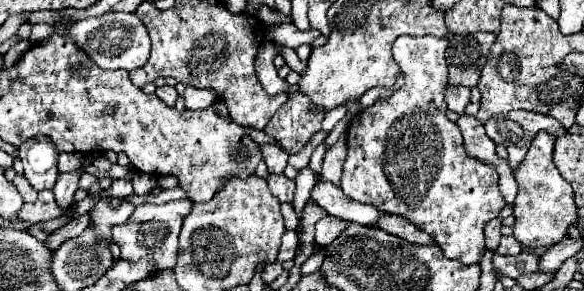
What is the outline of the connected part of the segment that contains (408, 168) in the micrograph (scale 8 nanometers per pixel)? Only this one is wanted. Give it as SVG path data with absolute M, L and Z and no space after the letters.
M400 36L396 42L394 42L394 60L398 60L398 66L404 74L404 84L402 88L394 90L392 96L384 98L384 100L378 100L376 104L364 108L362 112L358 112L350 126L348 126L348 156L346 156L346 162L344 162L344 172L342 172L342 182L340 182L340 188L344 190L346 196L350 196L354 202L362 202L362 204L370 204L374 208L378 208L380 212L388 212L388 214L398 214L398 216L406 216L412 224L416 224L418 228L422 228L426 234L430 234L434 238L434 242L442 248L444 256L450 258L450 260L458 260L462 264L478 264L482 260L482 254L484 254L484 224L492 218L498 216L498 212L506 206L504 202L504 196L500 194L498 190L498 172L494 166L488 166L488 164L482 164L480 160L474 160L472 156L466 154L464 150L464 140L462 140L462 134L460 134L460 128L456 126L456 122L450 122L448 116L446 116L446 102L444 102L444 86L448 82L448 66L446 66L446 58L444 58L444 52L448 48L448 38L438 38L438 36Z

